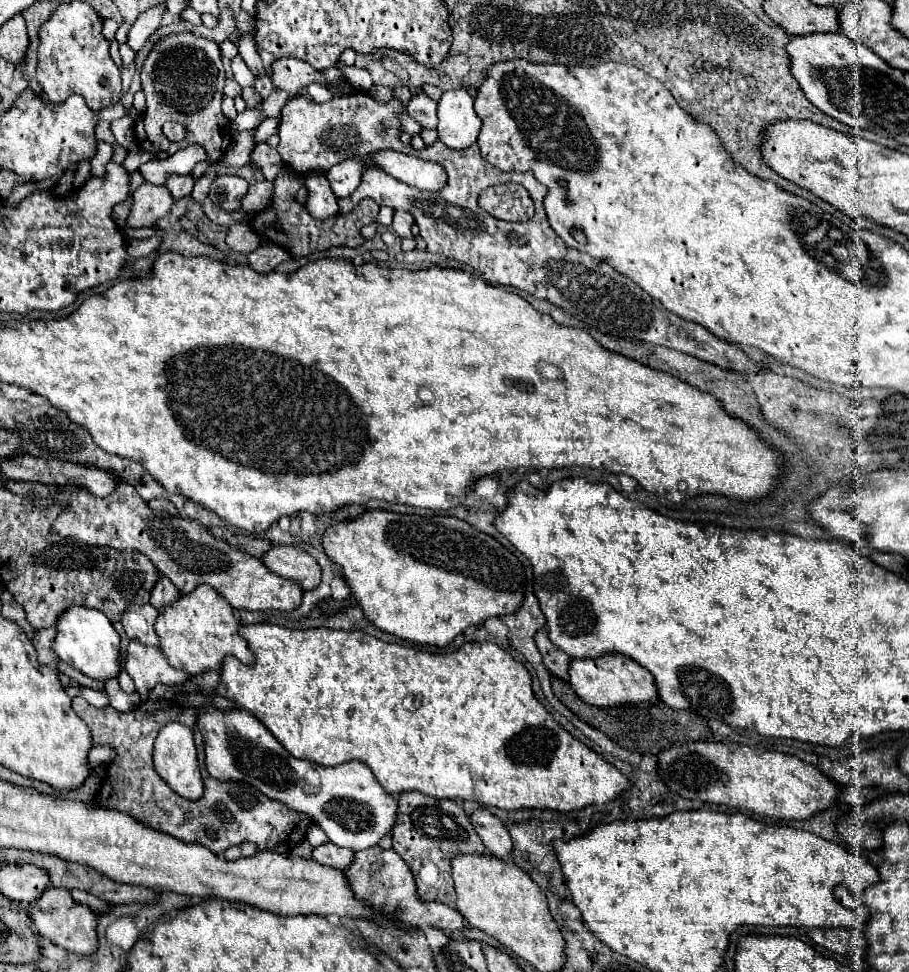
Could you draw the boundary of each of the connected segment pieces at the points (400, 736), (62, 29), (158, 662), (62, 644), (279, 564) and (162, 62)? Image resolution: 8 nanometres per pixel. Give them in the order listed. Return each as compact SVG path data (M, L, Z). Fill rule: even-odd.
M261 623L261 625L243 625L241 635L249 643L249 649L255 653L255 663L251 667L243 665L241 661L233 657L225 657L223 669L221 669L221 683L217 687L217 695L223 695L227 699L235 701L237 709L247 709L253 713L273 735L275 739L295 757L305 757L313 763L319 763L323 767L335 767L345 761L361 761L365 763L383 789L391 795L399 795L405 791L419 791L427 797L435 799L467 799L475 801L485 807L499 807L507 811L517 809L551 809L551 811L577 811L587 805L603 805L607 801L617 799L623 791L631 789L631 781L621 775L611 763L601 759L595 751L591 751L587 745L577 741L567 729L563 729L551 713L537 701L533 689L531 689L531 675L525 669L523 663L515 661L507 651L497 647L491 641L479 641L479 643L465 643L459 651L449 655L439 653L427 653L417 651L413 647L405 647L399 643L385 643L377 637L371 637L363 631L333 631L333 629L287 629L281 625Z
M69 1L57 7L39 29L37 81L53 103L63 103L69 95L81 95L95 113L121 101L121 73L109 57L109 41L101 33L103 19L83 1Z
M135 641L129 643L129 647L127 647L125 671L131 675L131 679L135 683L135 693L141 697L141 701L147 699L147 695L151 693L151 689L157 683L181 685L181 683L193 679L193 675L171 667L159 649L147 647L147 645L141 645Z
M71 607L57 619L57 637L53 643L55 653L59 659L73 669L81 671L83 675L95 679L95 681L107 681L119 675L121 671L121 647L119 647L119 635L113 629L111 621L97 609L89 607Z
M273 545L261 559L269 571L299 581L305 591L315 589L321 581L321 567L317 561L295 545Z
M177 33L159 41L145 59L145 65L141 69L141 85L147 97L147 109L135 121L137 145L149 153L165 151L167 155L173 155L193 143L201 145L209 159L201 161L195 167L193 179L199 179L205 173L207 165L219 161L231 145L229 119L221 113L223 81L225 69L221 63L221 51L217 43L195 37L191 33ZM165 121L185 123L189 129L187 139L181 143L171 143L161 131Z

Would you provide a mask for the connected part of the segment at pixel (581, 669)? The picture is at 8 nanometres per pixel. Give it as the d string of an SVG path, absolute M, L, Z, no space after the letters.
M621 653L603 655L599 659L573 659L569 667L569 685L585 703L601 707L601 709L629 705L629 703L657 703L659 701L655 677L645 667L637 665L633 659Z

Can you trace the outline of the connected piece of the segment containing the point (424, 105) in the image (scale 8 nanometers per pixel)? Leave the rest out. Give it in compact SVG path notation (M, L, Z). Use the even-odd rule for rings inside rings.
M415 93L407 103L409 115L423 127L435 129L437 127L437 101L427 97L425 93Z

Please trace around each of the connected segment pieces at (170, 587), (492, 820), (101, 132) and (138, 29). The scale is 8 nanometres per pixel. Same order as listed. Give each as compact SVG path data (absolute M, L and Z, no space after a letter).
M161 577L151 591L151 605L157 609L163 609L165 605L171 605L173 601L177 601L177 597L181 597L177 587L167 577Z
M487 809L475 811L471 815L471 823L477 829L481 841L485 843L489 855L495 855L497 859L509 859L513 853L513 843L509 837L509 831L505 827L505 823L491 815Z
M99 121L99 123L97 123L97 127L95 127L95 137L97 137L97 141L115 143L115 137L113 137L113 133L111 133L107 121Z
M165 3L163 5L155 5L149 11L141 13L132 28L128 32L127 44L135 53L143 47L143 43L149 39L149 35L153 35L153 31L161 25L161 13L167 11Z

